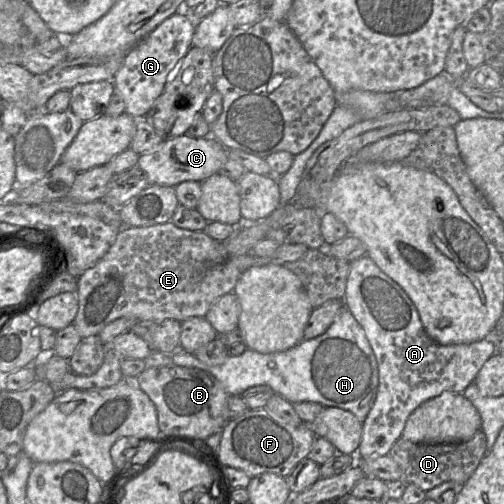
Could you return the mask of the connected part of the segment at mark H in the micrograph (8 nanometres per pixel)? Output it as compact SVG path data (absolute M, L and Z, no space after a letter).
M347 308L322 335L303 339L285 351L263 354L247 348L239 356L229 356L221 365L208 365L180 345L173 354L173 364L212 374L229 395L241 396L251 387L267 385L292 404L307 401L338 407L354 414L361 423L373 406L379 384L375 354L364 329Z

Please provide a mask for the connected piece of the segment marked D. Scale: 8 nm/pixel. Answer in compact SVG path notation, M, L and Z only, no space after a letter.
M478 431L471 439L460 443L424 444L413 443L400 437L388 455L399 465L402 480L414 484L425 492L447 481L462 486L474 473L483 457L488 453L486 436Z

